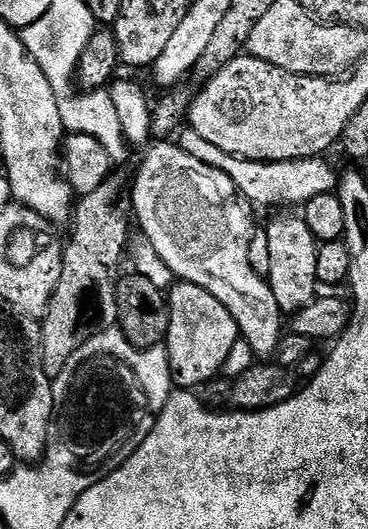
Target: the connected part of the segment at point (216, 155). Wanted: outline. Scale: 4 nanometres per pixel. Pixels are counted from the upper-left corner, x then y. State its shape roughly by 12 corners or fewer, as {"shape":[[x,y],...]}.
{"shape":[[190,129],[181,150],[223,170],[256,208],[305,205],[332,194],[337,171],[323,157],[254,163]]}

